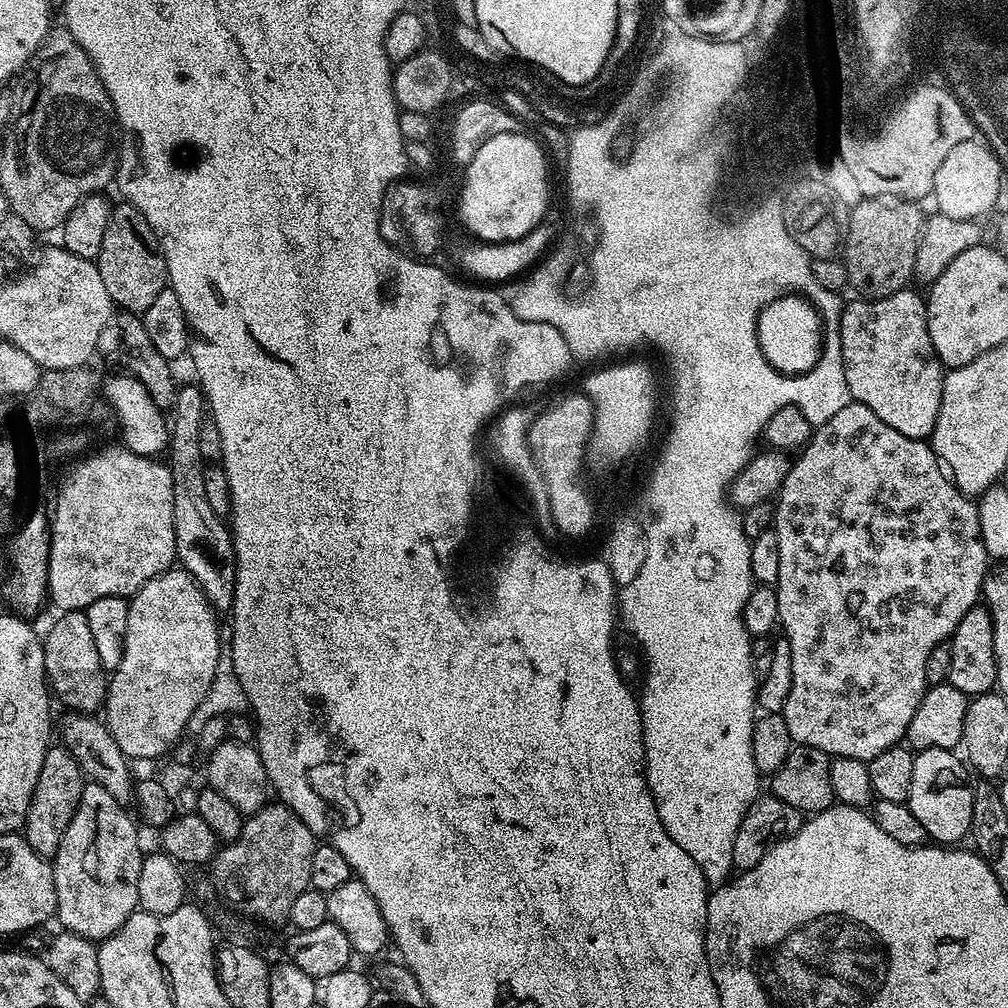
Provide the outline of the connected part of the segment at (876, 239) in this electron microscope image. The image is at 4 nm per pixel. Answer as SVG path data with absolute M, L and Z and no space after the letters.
M897 199L895 202L886 200L880 204L863 204L856 206L848 215L849 226L843 233L842 263L850 288L861 297L871 301L881 300L895 292L905 291L909 287L908 280L913 279L914 254L918 250L920 231L924 229L925 213L920 213L921 205L911 200Z

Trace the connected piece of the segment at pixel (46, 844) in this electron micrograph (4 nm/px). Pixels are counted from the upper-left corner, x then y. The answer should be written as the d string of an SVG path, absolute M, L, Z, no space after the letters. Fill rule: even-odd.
M62 746L49 747L46 758L42 762L42 774L38 774L34 794L30 798L30 810L26 814L22 829L24 839L39 856L55 857L60 849L62 834L66 826L70 826L78 810L85 783L86 777L81 772L78 762L74 762L72 755Z

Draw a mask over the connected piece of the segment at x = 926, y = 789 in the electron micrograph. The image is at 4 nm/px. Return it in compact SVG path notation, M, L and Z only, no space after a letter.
M921 748L912 757L914 772L910 774L910 794L906 803L914 818L918 818L918 822L924 828L925 837L940 846L959 845L963 841L960 839L963 836L965 839L970 833L973 785L970 780L968 784L969 769L962 763L959 755L955 756L956 754L955 751L947 748Z

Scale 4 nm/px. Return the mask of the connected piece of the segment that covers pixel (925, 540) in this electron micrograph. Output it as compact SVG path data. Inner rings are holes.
M855 402L842 406L834 418L813 431L812 439L797 456L800 457L792 460L792 469L774 500L774 530L778 534L778 578L774 587L780 615L778 624L781 629L784 627L782 636L790 646L792 667L790 698L786 698L782 715L796 744L814 746L829 758L845 756L867 762L882 754L882 750L897 747L907 737L910 718L914 718L914 710L918 710L929 687L926 658L930 658L934 646L951 637L958 622L962 622L962 614L977 607L984 591L984 577L990 571L990 557L978 526L976 500L956 489L931 443L898 434L898 430L886 426L870 406Z

